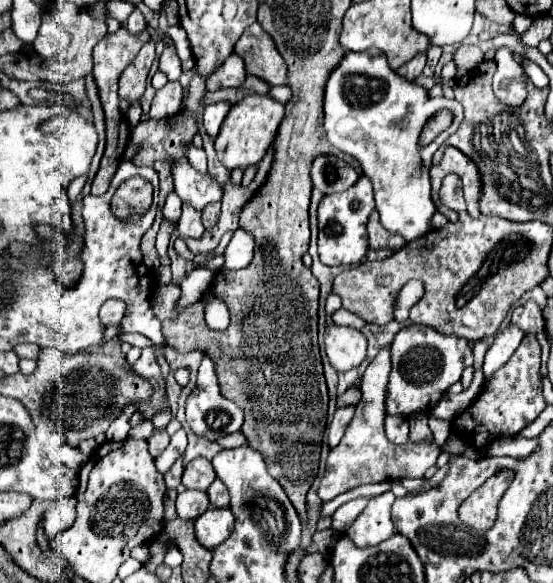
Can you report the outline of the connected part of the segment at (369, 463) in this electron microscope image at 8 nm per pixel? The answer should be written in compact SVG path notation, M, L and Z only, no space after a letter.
M384 346L378 356L368 364L366 372L362 374L362 400L356 404L356 414L352 422L348 424L338 448L332 448L326 462L326 472L320 482L318 496L322 502L328 502L336 498L338 494L352 490L362 484L372 482L394 482L402 478L422 478L424 472L436 464L436 458L440 456L440 446L430 440L412 442L406 444L394 444L386 438L384 420L386 420L386 384L390 378L390 346Z

